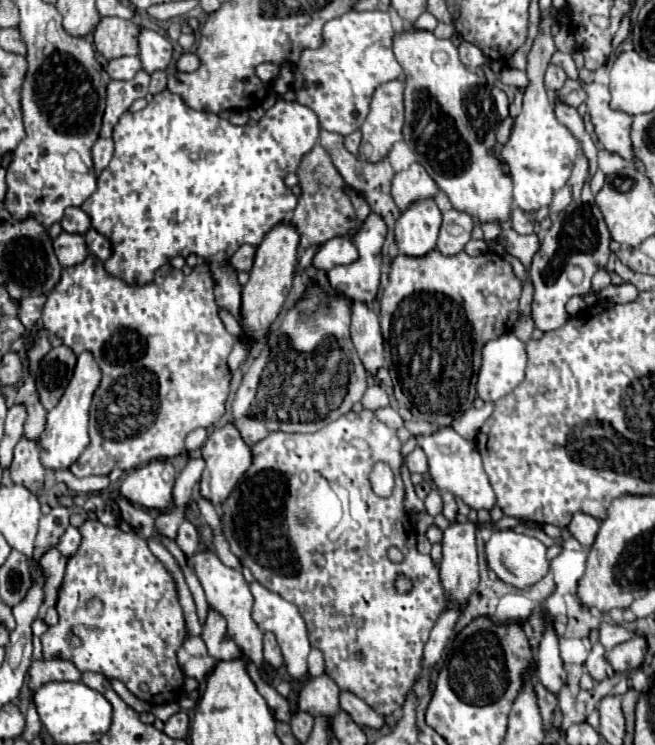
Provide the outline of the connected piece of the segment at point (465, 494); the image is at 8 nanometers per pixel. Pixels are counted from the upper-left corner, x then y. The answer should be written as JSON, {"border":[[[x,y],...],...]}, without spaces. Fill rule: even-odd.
{"border":[[[442,428],[442,430],[428,434],[428,436],[416,436],[416,442],[428,456],[428,470],[430,470],[432,480],[440,492],[452,492],[454,496],[462,498],[474,510],[480,510],[480,508],[490,510],[496,504],[494,490],[488,482],[480,452],[476,450],[474,442],[462,438],[452,428]]]}

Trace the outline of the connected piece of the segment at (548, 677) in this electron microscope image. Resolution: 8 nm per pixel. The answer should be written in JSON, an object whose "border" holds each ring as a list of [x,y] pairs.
{"border":[[[548,630],[548,634],[544,634],[542,642],[540,642],[540,650],[536,656],[536,674],[540,678],[540,682],[552,692],[558,694],[560,688],[564,686],[564,666],[560,660],[560,652],[558,652],[558,636],[552,630]]]}

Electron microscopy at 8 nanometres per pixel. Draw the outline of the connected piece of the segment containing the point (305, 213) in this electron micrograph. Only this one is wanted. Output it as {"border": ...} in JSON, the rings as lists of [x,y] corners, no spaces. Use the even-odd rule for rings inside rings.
{"border":[[[316,144],[312,148],[312,152],[308,152],[302,158],[296,174],[300,180],[302,194],[298,196],[298,206],[294,210],[292,224],[300,234],[300,248],[308,248],[312,244],[322,244],[336,236],[346,236],[356,226],[356,214],[354,214],[354,206],[350,202],[348,194],[344,192],[346,184],[332,164],[328,152],[320,144]]]}

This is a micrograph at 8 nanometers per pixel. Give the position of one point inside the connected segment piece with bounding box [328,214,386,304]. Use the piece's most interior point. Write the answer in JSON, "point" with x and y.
{"point":[360,280]}

